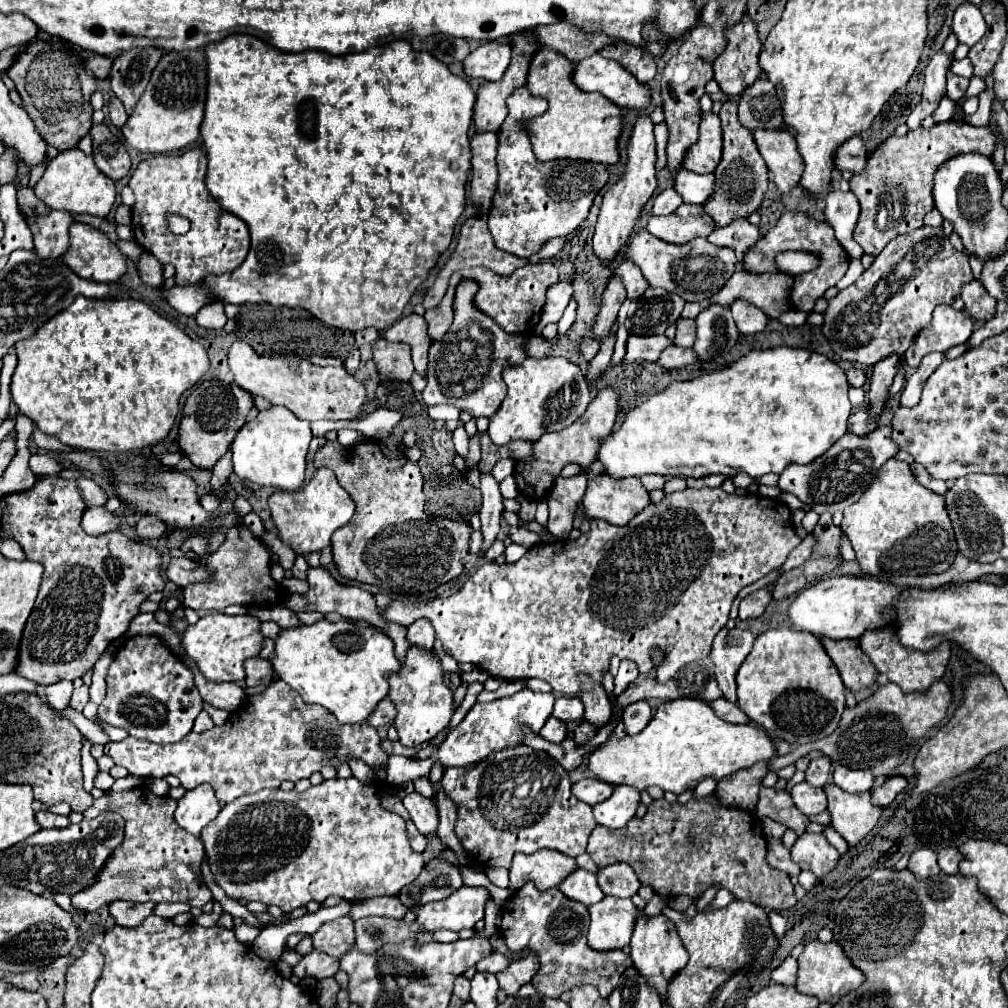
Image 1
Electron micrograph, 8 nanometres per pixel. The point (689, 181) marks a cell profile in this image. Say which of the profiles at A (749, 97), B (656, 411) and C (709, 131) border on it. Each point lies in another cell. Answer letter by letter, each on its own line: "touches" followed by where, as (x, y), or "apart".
A: apart
B: apart
C: touches (695, 172)

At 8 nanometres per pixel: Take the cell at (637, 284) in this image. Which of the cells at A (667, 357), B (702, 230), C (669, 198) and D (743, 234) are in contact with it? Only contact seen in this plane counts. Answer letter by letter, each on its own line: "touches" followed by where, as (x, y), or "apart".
A: apart
B: apart
C: apart
D: apart

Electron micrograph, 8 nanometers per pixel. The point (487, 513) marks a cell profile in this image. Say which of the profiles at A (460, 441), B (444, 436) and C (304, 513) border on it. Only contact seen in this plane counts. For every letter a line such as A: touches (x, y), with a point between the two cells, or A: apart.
A: apart
B: touches (482, 499)
C: apart

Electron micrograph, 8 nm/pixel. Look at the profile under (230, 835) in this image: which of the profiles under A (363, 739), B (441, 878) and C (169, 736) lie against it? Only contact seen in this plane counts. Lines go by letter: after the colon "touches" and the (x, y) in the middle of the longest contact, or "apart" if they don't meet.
A: touches (250, 793)
B: touches (412, 881)
C: apart

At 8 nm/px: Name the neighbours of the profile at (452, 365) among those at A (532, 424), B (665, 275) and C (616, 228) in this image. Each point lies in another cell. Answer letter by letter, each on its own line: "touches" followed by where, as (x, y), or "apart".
A: touches (505, 382)
B: apart
C: apart

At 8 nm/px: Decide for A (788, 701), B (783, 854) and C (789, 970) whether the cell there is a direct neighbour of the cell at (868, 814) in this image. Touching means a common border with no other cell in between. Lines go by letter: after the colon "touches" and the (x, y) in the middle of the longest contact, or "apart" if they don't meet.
A: apart
B: apart
C: apart

